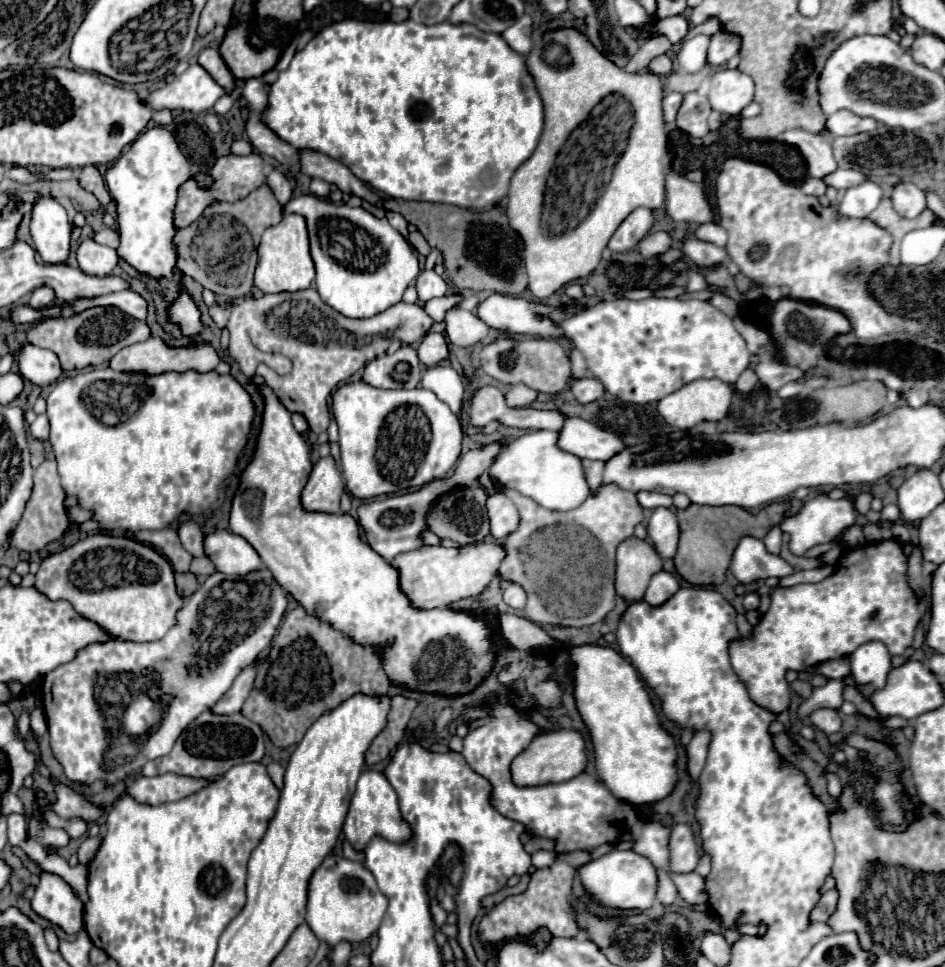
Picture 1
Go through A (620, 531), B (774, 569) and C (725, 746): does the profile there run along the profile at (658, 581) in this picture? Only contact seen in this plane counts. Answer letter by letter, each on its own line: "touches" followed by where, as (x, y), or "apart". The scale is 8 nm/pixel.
A: apart
B: apart
C: touches (664, 602)

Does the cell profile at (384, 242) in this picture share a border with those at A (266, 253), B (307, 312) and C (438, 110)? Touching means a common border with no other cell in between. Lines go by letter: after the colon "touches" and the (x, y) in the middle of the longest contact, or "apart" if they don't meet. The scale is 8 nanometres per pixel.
A: touches (309, 242)
B: touches (346, 315)
C: apart

